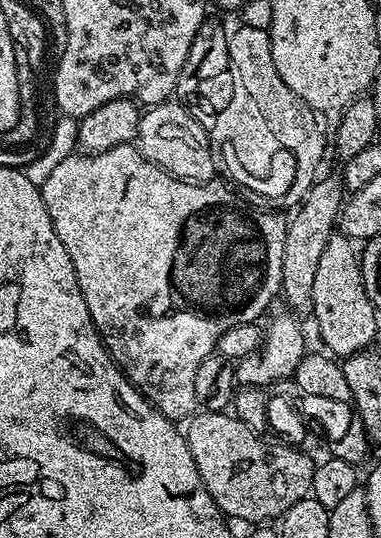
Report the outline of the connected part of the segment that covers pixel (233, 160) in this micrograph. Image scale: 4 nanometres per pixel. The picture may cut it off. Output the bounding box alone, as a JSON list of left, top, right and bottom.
[209,25,325,205]

